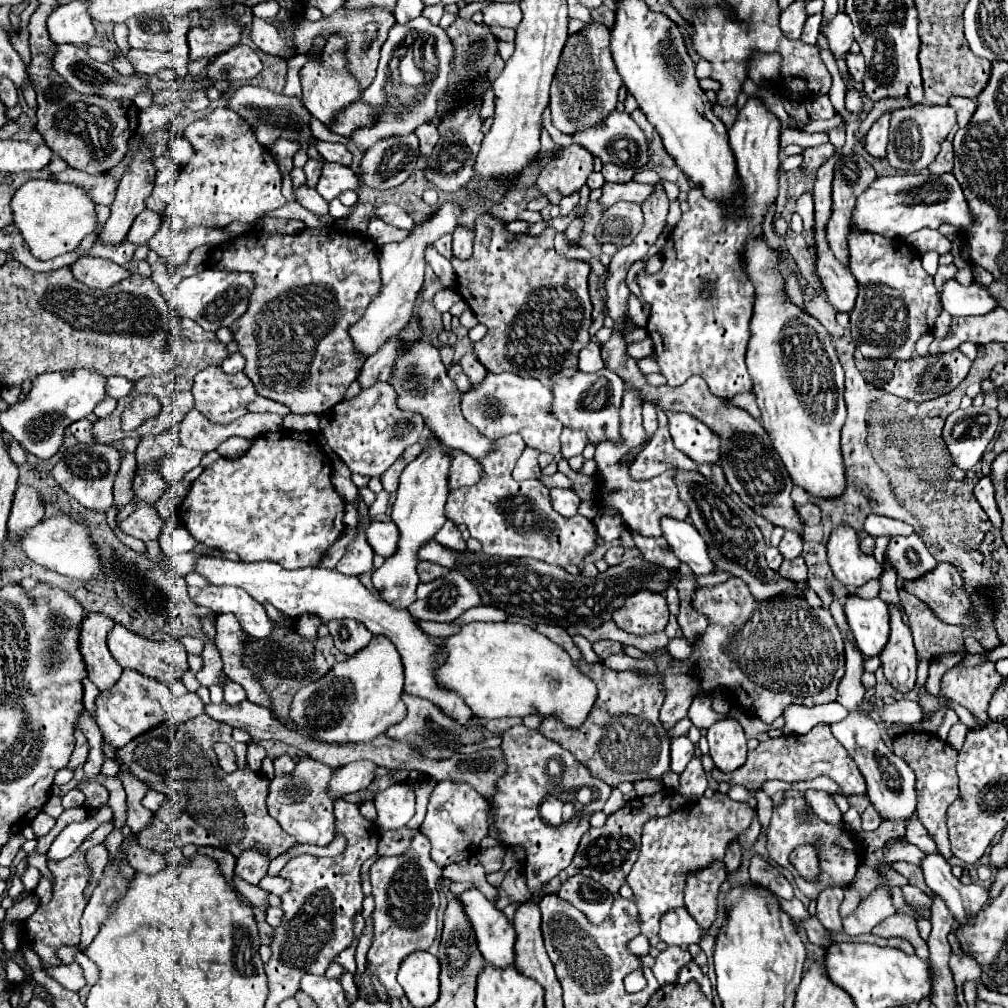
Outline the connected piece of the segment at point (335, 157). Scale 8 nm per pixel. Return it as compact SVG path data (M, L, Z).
M241 85L233 93L229 93L229 91L221 93L221 99L227 103L227 107L231 111L235 111L239 117L249 121L251 127L255 127L257 141L267 149L273 147L277 139L289 139L289 141L299 143L299 145L313 145L327 161L337 161L341 165L351 163L351 153L347 151L345 145L325 143L325 141L319 141L313 137L311 127L309 127L311 113L303 107L303 101L299 97L287 97L283 93L275 93L275 91L269 91L263 87L255 87L255 85Z

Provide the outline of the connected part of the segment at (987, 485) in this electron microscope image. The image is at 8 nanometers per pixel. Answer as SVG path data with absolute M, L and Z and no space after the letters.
M981 477L981 479L977 481L973 493L975 493L975 499L979 501L979 505L983 507L983 511L989 515L991 523L999 529L999 527L1001 527L1001 513L999 513L999 509L997 509L997 505L995 505L995 497L993 497L995 491L993 491L991 479L989 479L989 477Z

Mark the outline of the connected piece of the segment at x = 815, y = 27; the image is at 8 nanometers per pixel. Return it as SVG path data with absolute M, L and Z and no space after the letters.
M821 13L819 15L809 15L801 33L801 41L809 43L809 45L817 45L817 33L821 27Z

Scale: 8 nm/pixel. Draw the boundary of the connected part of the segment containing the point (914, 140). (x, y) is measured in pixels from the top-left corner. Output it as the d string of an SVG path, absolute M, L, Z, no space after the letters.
M913 105L893 111L891 135L887 145L887 159L901 171L923 171L939 153L939 143L949 135L955 125L955 109L951 105Z

